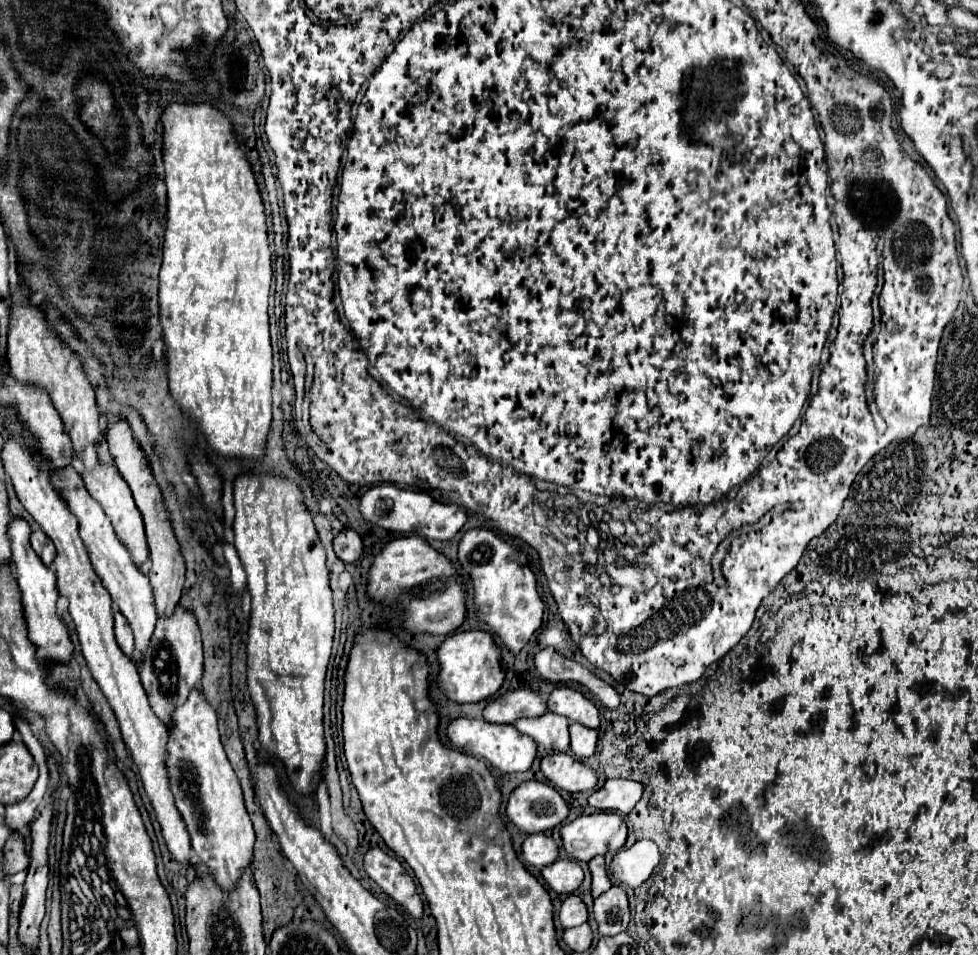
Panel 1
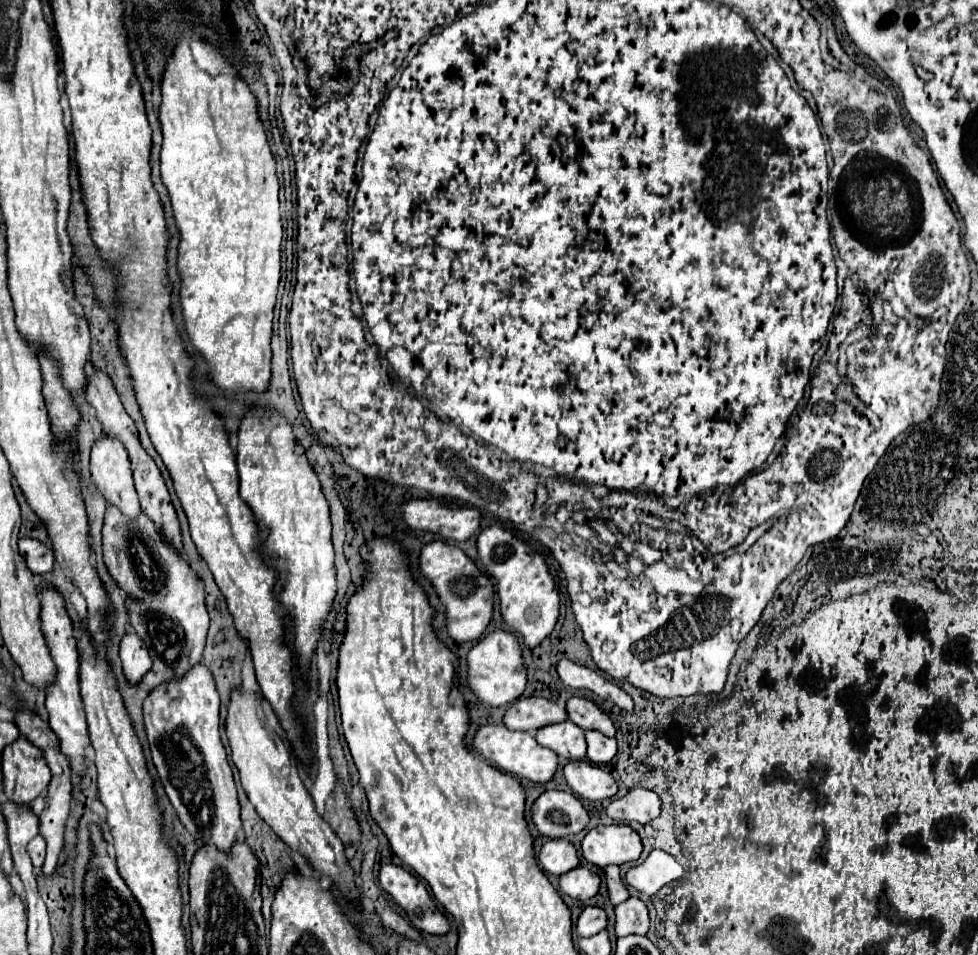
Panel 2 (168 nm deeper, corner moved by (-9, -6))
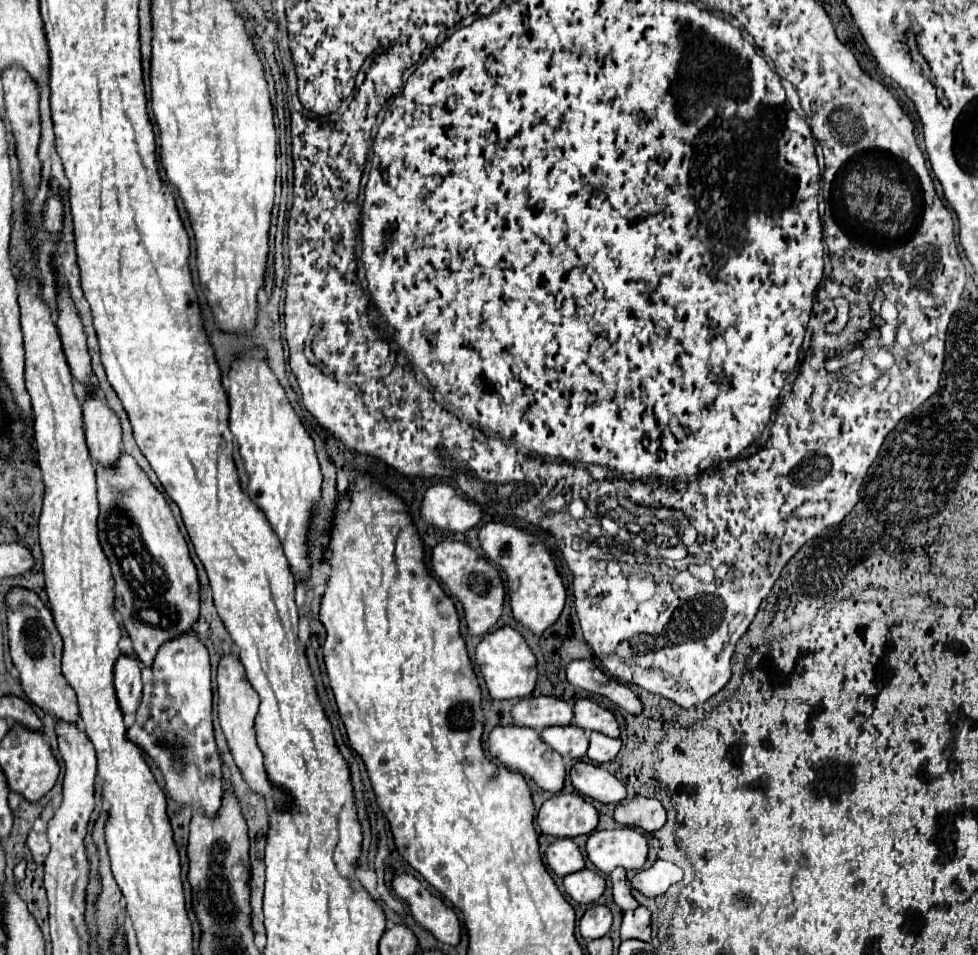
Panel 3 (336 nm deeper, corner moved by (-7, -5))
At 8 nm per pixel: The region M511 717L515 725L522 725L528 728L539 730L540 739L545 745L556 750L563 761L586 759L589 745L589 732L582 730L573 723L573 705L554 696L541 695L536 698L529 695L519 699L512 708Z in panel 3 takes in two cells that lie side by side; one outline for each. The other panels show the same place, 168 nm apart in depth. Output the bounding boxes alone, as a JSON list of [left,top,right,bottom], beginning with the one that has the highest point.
[[511,695,573,730],[539,723,589,761]]

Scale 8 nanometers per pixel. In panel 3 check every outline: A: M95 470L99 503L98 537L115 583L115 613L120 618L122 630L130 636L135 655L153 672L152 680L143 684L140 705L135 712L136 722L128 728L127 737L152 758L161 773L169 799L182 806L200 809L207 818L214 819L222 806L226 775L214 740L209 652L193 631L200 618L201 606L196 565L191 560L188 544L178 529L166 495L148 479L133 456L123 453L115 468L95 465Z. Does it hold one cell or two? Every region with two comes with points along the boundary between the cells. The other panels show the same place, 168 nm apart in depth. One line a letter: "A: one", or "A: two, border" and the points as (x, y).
A: two, border (192, 631), (187, 631), (181, 636), (168, 640), (157, 651), (151, 667)

